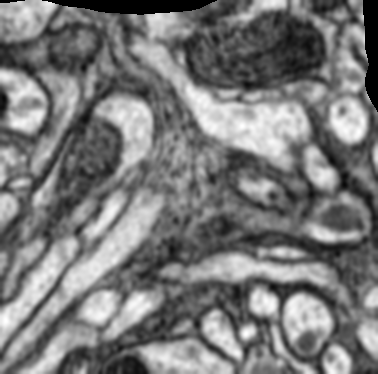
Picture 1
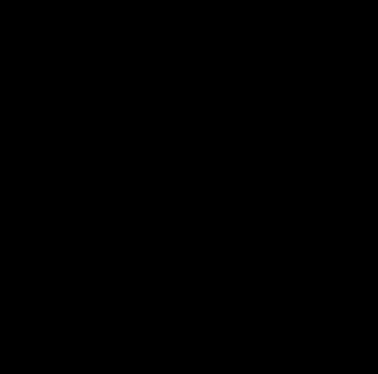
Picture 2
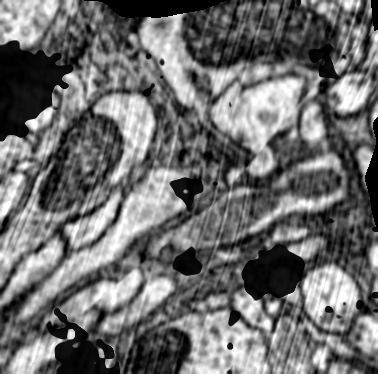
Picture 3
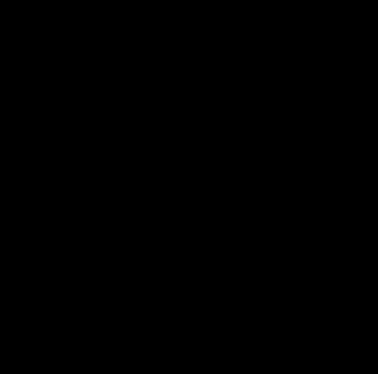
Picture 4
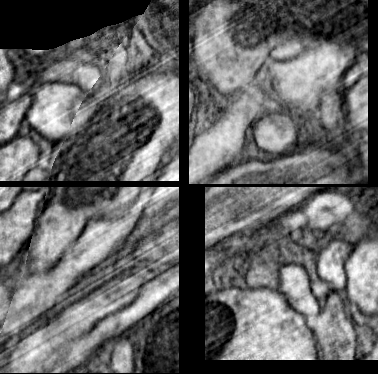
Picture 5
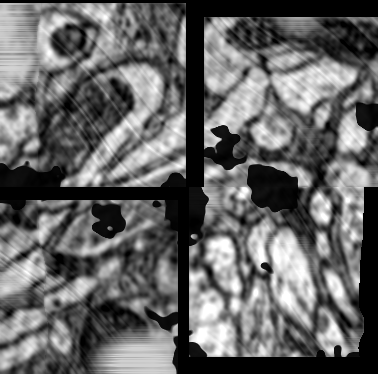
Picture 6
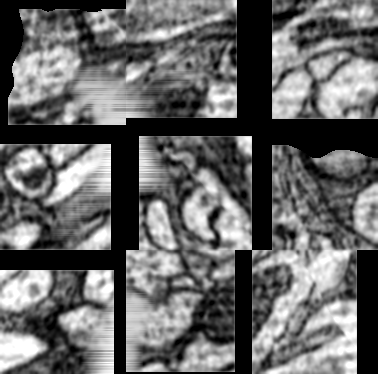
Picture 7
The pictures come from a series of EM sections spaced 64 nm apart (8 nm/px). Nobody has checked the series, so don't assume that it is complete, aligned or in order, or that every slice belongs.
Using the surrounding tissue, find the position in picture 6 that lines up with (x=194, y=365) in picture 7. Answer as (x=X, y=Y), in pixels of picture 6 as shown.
(x=4, y=250)

